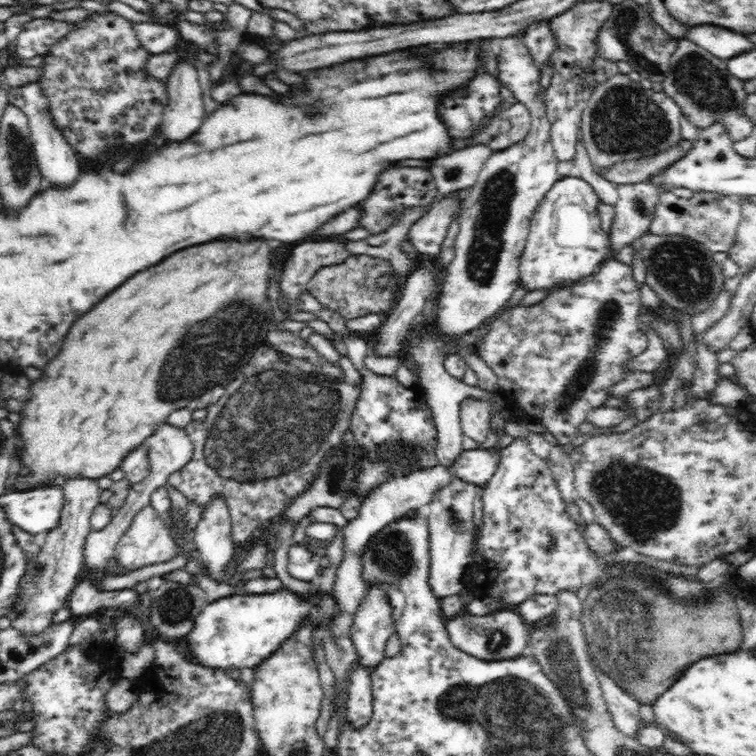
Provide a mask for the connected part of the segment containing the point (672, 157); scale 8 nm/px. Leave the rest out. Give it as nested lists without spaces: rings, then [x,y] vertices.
[[[685,142],[671,146],[666,151],[660,151],[652,156],[638,158],[638,160],[623,161],[610,168],[604,168],[603,179],[615,184],[636,184],[644,183],[650,178],[663,172],[670,167],[675,161],[681,160],[692,144]]]

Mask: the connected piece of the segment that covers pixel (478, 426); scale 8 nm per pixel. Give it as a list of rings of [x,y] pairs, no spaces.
[[[472,396],[460,403],[459,417],[463,433],[478,444],[488,438],[492,407],[494,407],[494,403]]]

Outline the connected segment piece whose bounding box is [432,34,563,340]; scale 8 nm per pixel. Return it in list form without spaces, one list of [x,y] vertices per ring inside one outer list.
[[[522,34],[495,40],[494,46],[498,60],[498,81],[506,86],[517,102],[523,103],[530,111],[531,129],[520,144],[513,144],[504,150],[492,153],[484,164],[478,180],[470,187],[468,196],[463,199],[459,232],[454,242],[455,256],[440,277],[437,310],[432,318],[432,323],[447,340],[452,337],[460,338],[462,334],[491,321],[505,310],[506,302],[520,286],[520,257],[529,235],[533,214],[546,192],[563,178],[558,174],[559,161],[551,143],[550,121],[545,114],[545,93],[540,94],[541,71],[524,45]]]

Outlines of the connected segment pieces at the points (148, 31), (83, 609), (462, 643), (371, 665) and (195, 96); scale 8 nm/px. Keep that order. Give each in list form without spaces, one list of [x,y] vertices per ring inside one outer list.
[[[134,23],[138,41],[151,55],[171,52],[183,43],[182,37],[174,27],[159,23]]]
[[[95,575],[81,578],[67,600],[73,618],[81,618],[108,607],[139,607],[139,594],[132,589],[101,591],[97,587]]]
[[[504,608],[486,616],[472,616],[468,612],[463,612],[464,614],[460,612],[444,624],[452,645],[462,653],[470,654],[470,657],[482,661],[516,659],[528,653],[531,634],[528,633],[528,628],[524,627],[525,619],[514,613],[514,610]]]
[[[380,585],[368,587],[367,594],[354,615],[349,637],[358,653],[357,661],[372,672],[387,657],[385,645],[396,633],[392,607]]]
[[[183,59],[166,79],[167,98],[169,104],[164,107],[162,112],[163,120],[160,126],[162,138],[169,142],[184,142],[192,134],[196,134],[204,122],[204,100],[202,95],[202,86],[198,83],[198,72],[195,64],[188,59]]]

